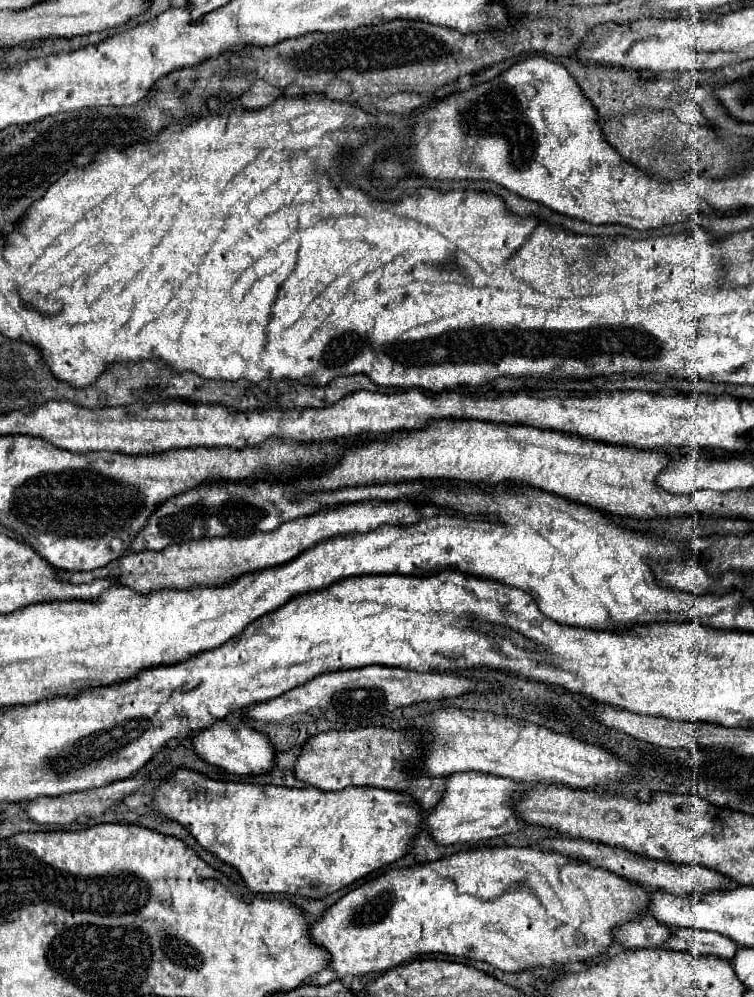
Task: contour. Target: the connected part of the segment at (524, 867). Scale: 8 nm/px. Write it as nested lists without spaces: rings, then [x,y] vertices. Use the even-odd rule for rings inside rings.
[[[502,846],[502,848],[478,848],[478,850],[468,850],[460,854],[452,854],[448,858],[428,862],[428,864],[418,864],[412,868],[396,868],[388,870],[386,874],[376,876],[374,880],[354,888],[346,896],[342,896],[334,906],[330,906],[324,916],[312,924],[310,928],[310,940],[318,946],[322,946],[328,954],[328,966],[338,974],[338,978],[344,978],[346,974],[356,974],[356,976],[366,976],[370,972],[386,972],[402,962],[412,960],[418,954],[446,954],[446,956],[458,956],[458,958],[468,958],[468,960],[482,960],[488,962],[504,972],[518,972],[530,966],[556,966],[556,964],[566,964],[566,962],[576,962],[576,960],[590,960],[596,958],[598,954],[604,952],[606,946],[612,944],[612,930],[628,920],[640,918],[640,912],[636,912],[636,904],[644,900],[644,892],[636,888],[636,884],[608,872],[608,870],[598,870],[586,864],[580,864],[578,860],[560,856],[556,852],[542,852],[536,848],[514,848],[514,846]]]

